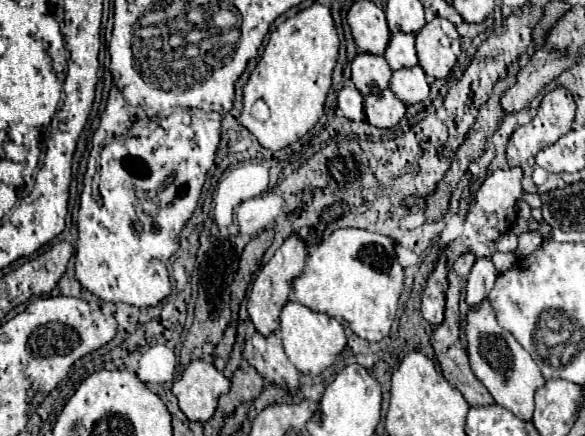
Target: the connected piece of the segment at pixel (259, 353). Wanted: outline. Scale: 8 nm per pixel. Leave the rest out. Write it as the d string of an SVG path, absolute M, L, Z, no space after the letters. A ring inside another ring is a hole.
M256 331L250 339L246 339L242 355L264 379L270 379L272 383L280 383L290 393L298 389L300 373L286 357L278 333L262 335Z

